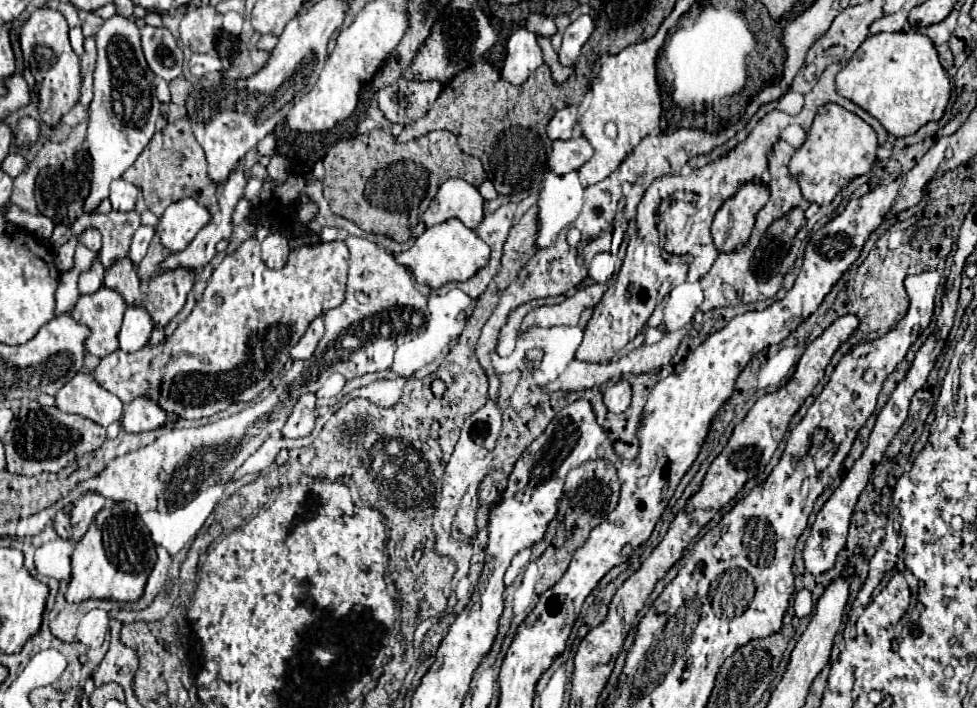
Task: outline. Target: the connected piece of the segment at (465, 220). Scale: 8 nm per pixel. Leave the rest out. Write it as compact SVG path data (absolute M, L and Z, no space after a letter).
M450 178L442 182L438 194L434 196L434 200L430 202L428 210L422 214L420 220L426 226L434 226L450 218L458 218L464 226L474 230L484 218L482 206L484 198L480 196L476 186L460 178Z

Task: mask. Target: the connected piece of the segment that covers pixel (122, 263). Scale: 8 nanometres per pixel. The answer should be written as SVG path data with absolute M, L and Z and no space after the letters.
M128 256L116 260L104 272L104 286L110 286L110 288L118 290L126 298L126 304L128 306L132 306L134 302L142 302L140 280L138 280L136 270L134 270L134 264L130 262Z

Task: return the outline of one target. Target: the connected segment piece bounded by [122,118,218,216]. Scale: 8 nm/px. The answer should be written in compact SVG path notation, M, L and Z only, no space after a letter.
M186 118L176 120L176 122L170 122L164 130L156 132L154 138L144 148L144 152L138 156L138 160L122 174L122 178L126 182L136 184L142 190L142 196L144 196L144 202L146 202L148 210L154 212L156 216L162 214L162 210L170 202L176 202L178 198L184 198L184 196L194 198L202 206L216 204L216 196L218 196L216 194L216 186L210 186L210 178L206 178L206 158L204 158L204 150L198 146L198 142L196 142L196 138L194 138L194 134L190 130L190 122Z

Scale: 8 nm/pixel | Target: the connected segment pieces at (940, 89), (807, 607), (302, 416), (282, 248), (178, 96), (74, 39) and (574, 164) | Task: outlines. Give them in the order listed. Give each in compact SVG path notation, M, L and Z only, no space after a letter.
M880 32L868 36L836 76L836 92L872 114L886 128L888 134L894 134L898 138L914 134L918 128L932 120L938 122L950 100L950 90L950 80L938 62L938 52L932 40L918 32Z
M802 590L802 592L796 592L795 595L794 614L798 618L809 616L814 610L811 593L808 590Z
M302 394L298 402L294 404L284 428L284 438L302 438L312 432L316 424L316 396L314 394Z
M268 234L262 240L262 262L268 268L282 268L288 260L288 240L282 234Z
M174 78L170 82L170 92L172 92L172 102L174 104L184 104L188 94L192 90L192 82L186 78Z
M76 26L76 28L70 28L70 42L72 42L72 50L80 56L82 54L82 44L84 44L84 36L82 36L82 28Z
M584 136L576 140L574 138L558 140L554 142L554 150L550 156L550 168L556 174L568 174L570 170L578 170L590 158L592 158L592 146Z

